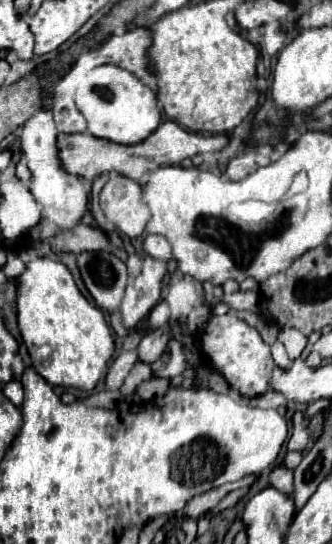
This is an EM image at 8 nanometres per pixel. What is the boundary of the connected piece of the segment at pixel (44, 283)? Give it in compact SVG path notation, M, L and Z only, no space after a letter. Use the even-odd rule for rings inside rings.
M35 257L27 263L25 273L19 277L17 311L21 337L31 355L33 367L49 385L91 391L97 385L97 381L105 377L109 359L115 351L112 331L105 319L105 313L93 301L81 295L77 285L73 283L70 271L63 263L59 263L53 257Z

